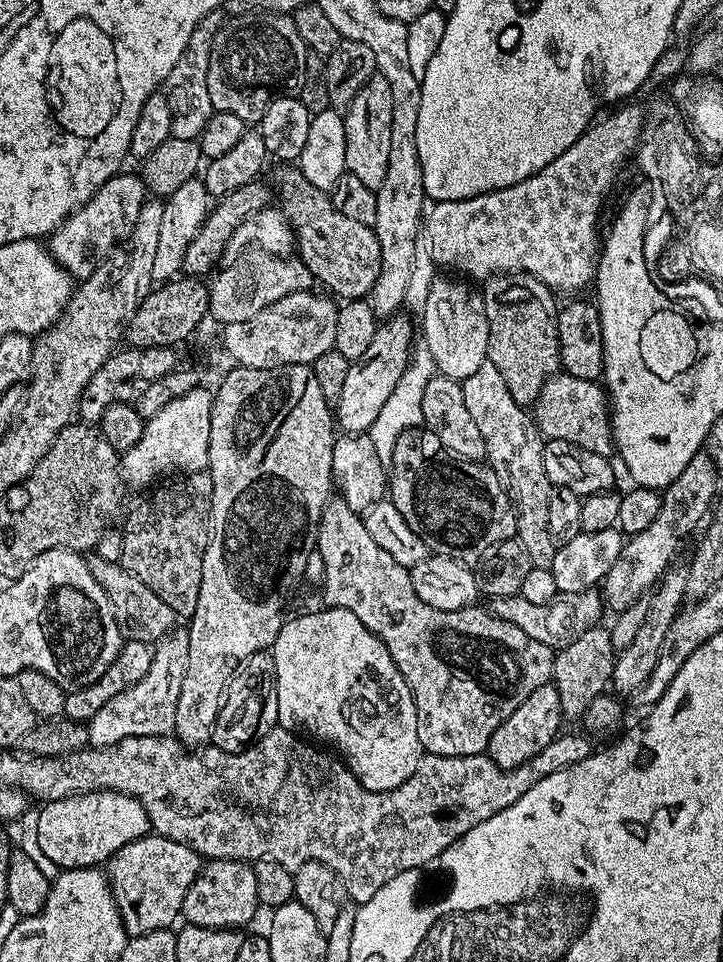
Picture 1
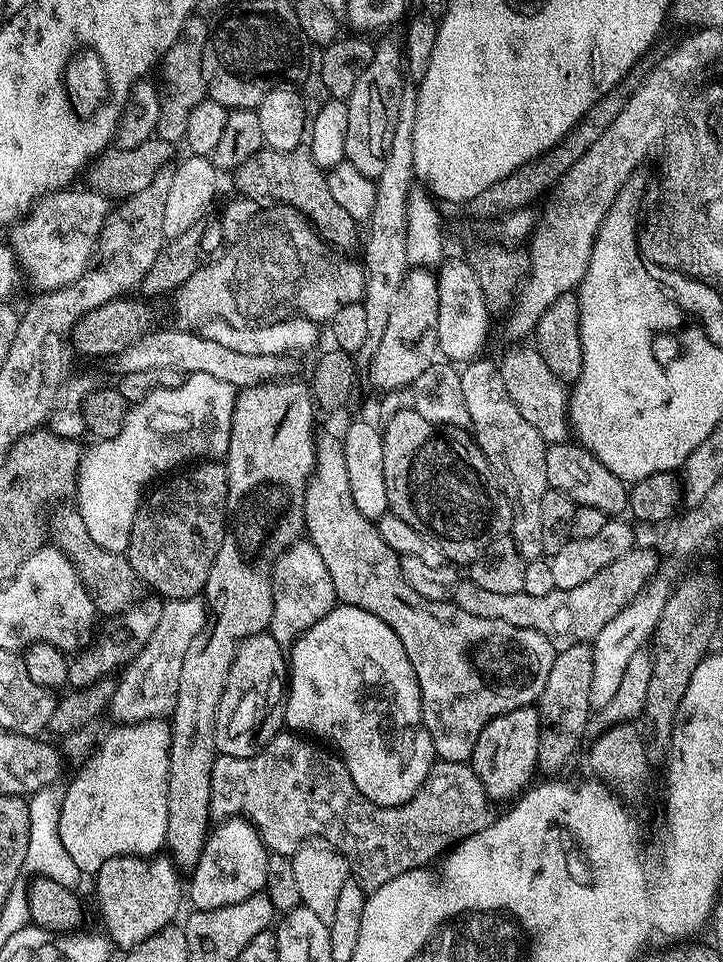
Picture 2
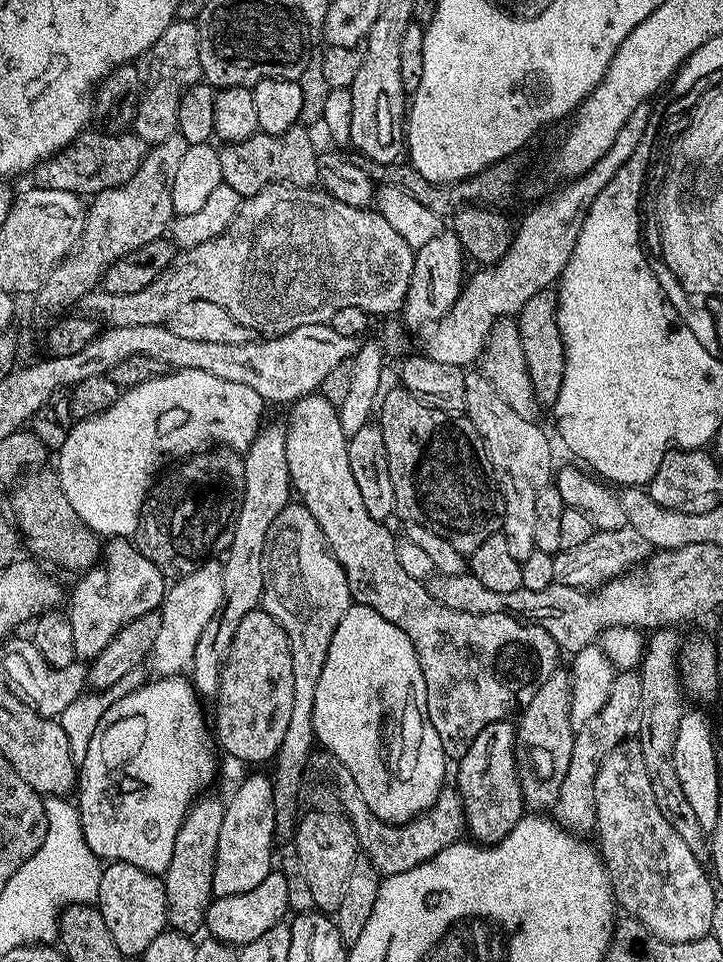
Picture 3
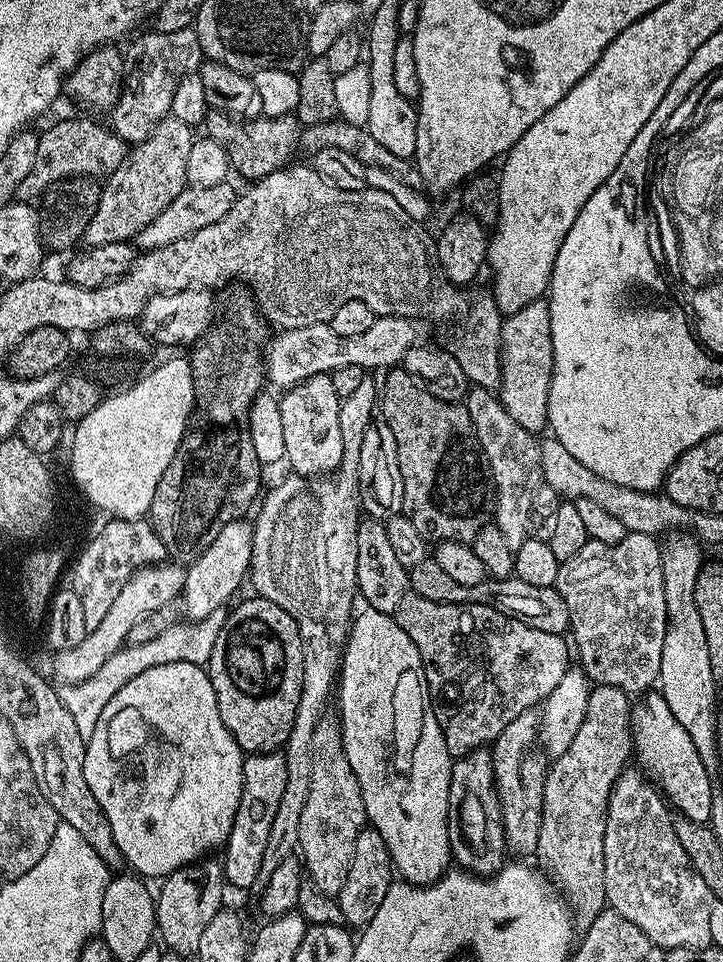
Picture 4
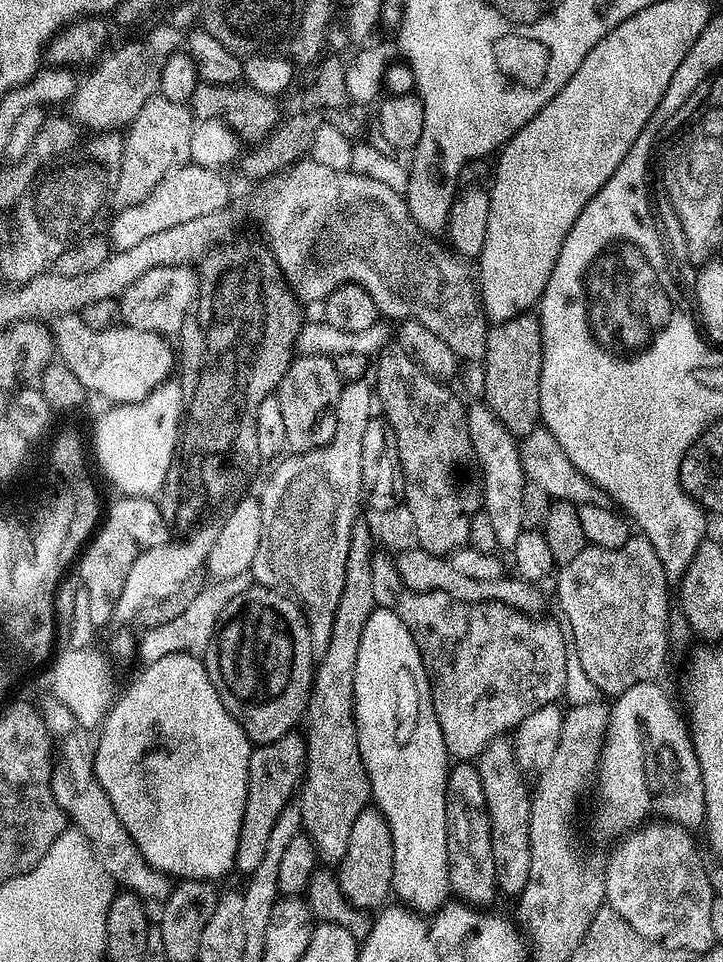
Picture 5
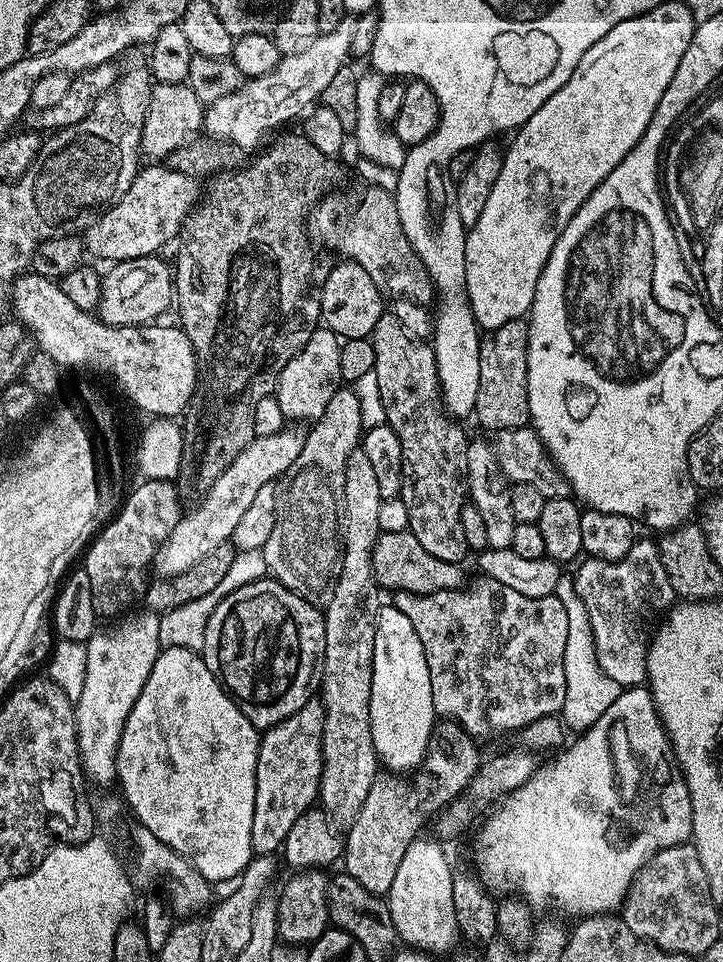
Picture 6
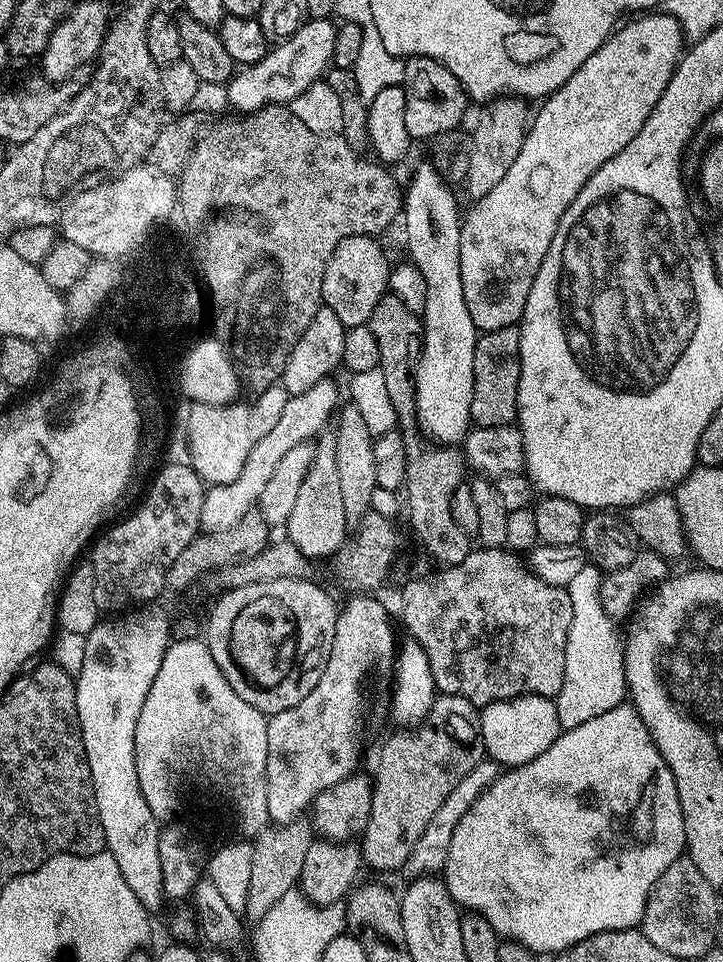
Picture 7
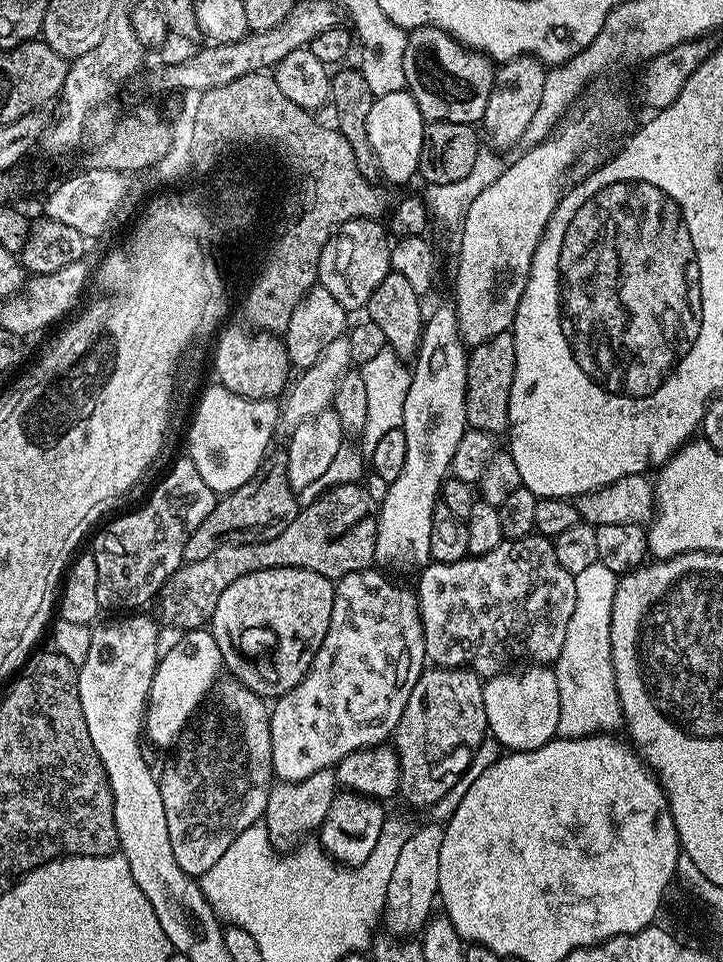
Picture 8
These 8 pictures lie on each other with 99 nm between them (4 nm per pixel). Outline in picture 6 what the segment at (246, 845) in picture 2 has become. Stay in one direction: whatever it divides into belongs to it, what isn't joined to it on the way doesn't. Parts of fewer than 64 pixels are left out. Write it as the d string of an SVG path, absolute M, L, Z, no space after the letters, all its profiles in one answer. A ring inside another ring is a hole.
M313 698L290 718L278 722L261 735L254 796L254 830L250 832L252 851L257 856L276 856L283 849L290 826L317 803L324 755L324 706Z

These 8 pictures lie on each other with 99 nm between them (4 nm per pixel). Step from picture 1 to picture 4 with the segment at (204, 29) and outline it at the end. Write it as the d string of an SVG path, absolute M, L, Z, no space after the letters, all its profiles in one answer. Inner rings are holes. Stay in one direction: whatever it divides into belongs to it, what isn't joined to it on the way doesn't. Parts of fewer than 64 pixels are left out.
M195 27L169 32L148 30L145 36L136 40L130 52L130 63L124 73L124 83L115 107L110 113L110 127L131 146L141 144L158 126L158 122L169 115L174 100L174 86L186 74L197 71L202 63L202 49L198 42Z

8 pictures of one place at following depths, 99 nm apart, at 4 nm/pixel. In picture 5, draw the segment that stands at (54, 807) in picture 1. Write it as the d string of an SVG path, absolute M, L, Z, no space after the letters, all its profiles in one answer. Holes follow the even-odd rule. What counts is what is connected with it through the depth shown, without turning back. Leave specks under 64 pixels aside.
M190 652L166 654L166 658L158 658L158 662L144 664L141 669L141 672L133 678L132 685L120 697L115 697L114 703L106 712L103 724L98 729L100 740L98 736L92 758L96 780L102 786L102 790L106 790L122 826L126 826L130 838L138 846L142 858L146 858L151 868L173 878L219 881L219 876L226 875L228 871L231 873L236 867L236 847L238 846L238 834L242 830L242 814L246 810L250 758L254 745L242 730L240 723L228 713L226 706L222 706L222 698L218 690L214 690L208 672L204 668L203 659L199 655Z

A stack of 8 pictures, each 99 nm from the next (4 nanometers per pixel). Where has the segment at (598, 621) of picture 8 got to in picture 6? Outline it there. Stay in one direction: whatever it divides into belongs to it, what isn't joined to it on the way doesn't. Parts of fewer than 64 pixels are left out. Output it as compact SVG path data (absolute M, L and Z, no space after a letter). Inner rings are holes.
M561 579L556 587L555 595L564 601L566 618L570 622L570 631L566 634L566 702L562 713L562 723L565 729L573 733L583 733L585 728L594 726L602 714L614 703L614 698L622 690L614 678L606 678L602 666L598 666L598 658L594 650L594 634L590 630L590 614L586 614L586 606L582 606L582 598L576 596L576 586L571 579Z

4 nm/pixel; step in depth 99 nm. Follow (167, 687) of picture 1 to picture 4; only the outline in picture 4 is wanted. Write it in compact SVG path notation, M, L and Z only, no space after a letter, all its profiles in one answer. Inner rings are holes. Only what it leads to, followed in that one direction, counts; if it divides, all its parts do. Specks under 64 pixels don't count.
M248 518L226 522L226 526L222 526L222 534L218 534L208 549L192 561L184 577L182 593L182 612L189 621L201 620L214 610L224 608L227 600L239 590L240 583L243 580L245 583L252 564L253 527L253 521Z

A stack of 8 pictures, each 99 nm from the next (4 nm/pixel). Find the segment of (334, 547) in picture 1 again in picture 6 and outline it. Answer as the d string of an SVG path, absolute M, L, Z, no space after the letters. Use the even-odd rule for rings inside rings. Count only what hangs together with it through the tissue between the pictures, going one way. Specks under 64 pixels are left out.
M323 326L310 334L310 342L286 362L286 370L282 370L280 380L276 384L274 402L282 408L285 421L308 420L315 422L326 414L326 408L330 406L330 398L340 387L340 367L342 366L342 354L340 353L341 339L335 336L328 328ZM481 575L480 580L476 580L467 585L466 590L454 592L435 592L434 594L414 594L413 592L396 592L394 603L406 618L410 618L410 623L414 625L414 631L422 642L422 650L426 650L426 666L430 666L430 690L434 698L434 710L437 717L452 720L457 728L464 731L465 735L473 738L480 736L492 736L495 732L512 732L522 730L530 722L538 718L556 716L563 713L566 702L566 634L570 631L570 622L566 618L566 606L559 596L553 594L542 598L526 598L526 594L518 594L518 590L510 590L510 586L502 586L494 578Z

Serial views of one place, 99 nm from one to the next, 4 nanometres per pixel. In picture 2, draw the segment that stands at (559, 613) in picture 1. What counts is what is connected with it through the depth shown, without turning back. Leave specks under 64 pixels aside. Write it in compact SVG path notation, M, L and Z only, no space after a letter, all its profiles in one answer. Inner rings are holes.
M632 547L626 554L622 554L622 558L598 570L594 578L586 578L582 586L556 588L550 594L541 594L539 598L525 592L493 594L491 590L478 586L478 582L464 578L457 583L451 599L462 610L466 610L466 614L510 622L510 626L526 630L538 630L538 634L545 636L557 650L575 644L588 644L598 634L598 630L602 630L602 626L606 626L606 622L610 622L618 610L626 607L656 575L661 557L658 552L656 556L652 548L640 547Z

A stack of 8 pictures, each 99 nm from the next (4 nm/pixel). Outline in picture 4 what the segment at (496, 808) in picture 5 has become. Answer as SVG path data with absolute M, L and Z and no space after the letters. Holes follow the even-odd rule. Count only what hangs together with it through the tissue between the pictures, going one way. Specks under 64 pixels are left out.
M539 711L523 712L498 734L498 738L493 740L490 745L492 754L492 765L494 766L496 793L499 796L499 806L502 810L504 843L505 849L516 858L526 858L524 856L533 855L537 848L538 834L541 833L542 822L542 802L544 801L545 778L547 769L545 765L540 765L540 760L536 757L538 752L538 733L540 732Z

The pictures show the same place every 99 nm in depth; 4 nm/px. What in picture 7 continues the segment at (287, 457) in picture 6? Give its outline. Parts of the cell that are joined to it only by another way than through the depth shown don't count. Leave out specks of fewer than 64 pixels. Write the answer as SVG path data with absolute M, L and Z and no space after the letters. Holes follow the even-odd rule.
M329 378L310 386L310 390L306 390L302 394L289 396L286 406L282 406L282 418L278 418L278 426L273 426L269 432L264 432L258 446L250 448L250 458L246 462L242 474L238 474L238 478L234 478L234 482L213 484L205 491L204 505L200 515L200 527L205 533L225 532L230 526L237 524L243 516L249 515L257 507L262 490L266 490L266 482L270 482L270 477L273 476L275 468L278 467L278 462L282 462L282 458L286 458L286 454L290 454L290 450L294 450L294 446L311 441L325 431L324 423L328 419L328 423L333 419L338 408L336 399L339 398L340 392L336 389L334 381L335 379Z

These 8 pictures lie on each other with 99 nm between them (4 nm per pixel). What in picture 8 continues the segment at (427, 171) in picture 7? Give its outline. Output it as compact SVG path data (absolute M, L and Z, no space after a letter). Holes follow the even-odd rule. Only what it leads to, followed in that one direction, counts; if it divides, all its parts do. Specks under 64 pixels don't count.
M451 303L440 304L433 312L427 313L414 362L416 366L411 369L412 381L402 411L402 424L406 434L406 466L402 466L402 474L398 474L398 478L394 478L394 482L388 485L386 498L378 504L374 564L377 569L388 574L397 574L396 572L416 574L427 568L432 560L430 554L432 515L440 498L440 488L449 475L454 450L458 450L458 442L462 442L462 434L468 428L466 418L468 352L464 339L460 337L456 310Z

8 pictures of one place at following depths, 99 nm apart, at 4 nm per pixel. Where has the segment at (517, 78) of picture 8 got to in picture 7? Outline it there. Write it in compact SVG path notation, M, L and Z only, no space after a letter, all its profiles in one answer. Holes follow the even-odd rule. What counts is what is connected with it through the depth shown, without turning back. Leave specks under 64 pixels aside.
M508 94L503 98L489 100L483 105L480 117L476 120L476 129L470 132L472 153L469 158L469 172L466 174L462 188L468 191L469 201L482 199L504 175L510 171L514 158L518 158L518 150L522 150L524 136L528 133L530 108L523 99Z

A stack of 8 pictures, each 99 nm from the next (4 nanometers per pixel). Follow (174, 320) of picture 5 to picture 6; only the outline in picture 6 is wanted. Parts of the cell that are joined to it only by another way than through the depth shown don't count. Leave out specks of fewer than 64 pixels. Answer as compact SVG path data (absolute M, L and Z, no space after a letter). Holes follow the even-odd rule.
M155 254L113 263L109 272L105 271L102 276L99 319L116 328L159 321L163 317L160 315L174 304L174 268L162 257L163 255Z

